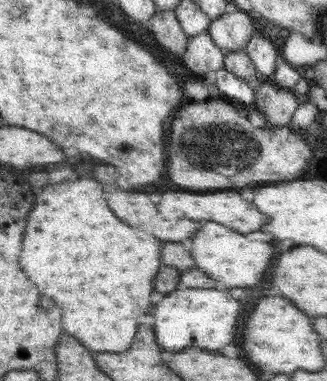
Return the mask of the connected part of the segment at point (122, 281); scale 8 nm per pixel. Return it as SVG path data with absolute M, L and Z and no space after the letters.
M86 178L86 180L65 180L53 185L46 185L36 195L36 208L32 208L32 216L28 216L28 232L24 232L24 252L20 252L20 264L24 264L24 274L36 284L36 288L40 288L40 292L44 292L48 298L52 298L60 308L62 308L62 321L64 324L64 316L68 316L68 312L80 312L84 310L84 314L88 316L88 320L84 322L84 336L72 336L72 338L78 339L80 345L86 347L92 353L100 352L126 352L132 348L132 342L134 342L134 334L138 330L138 324L136 324L136 318L142 316L142 314L148 314L152 308L150 308L150 292L154 290L152 288L152 278L156 276L158 268L160 268L160 260L158 260L158 254L160 254L160 240L156 240L154 236L148 236L146 232L140 232L140 230L134 230L130 226L126 226L124 222L120 222L112 210L108 208L106 200L104 200L104 190L98 182L94 182L92 178Z

